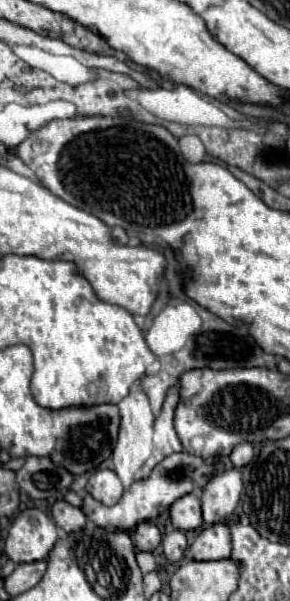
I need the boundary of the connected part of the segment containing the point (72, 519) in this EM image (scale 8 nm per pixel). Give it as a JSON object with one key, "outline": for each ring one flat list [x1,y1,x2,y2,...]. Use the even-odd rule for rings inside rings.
{"outline":[[55,501,51,505,51,517,53,517,55,525,61,527,63,531,67,531,67,533,81,529,87,523,85,515,77,507,69,505,67,501]]}

